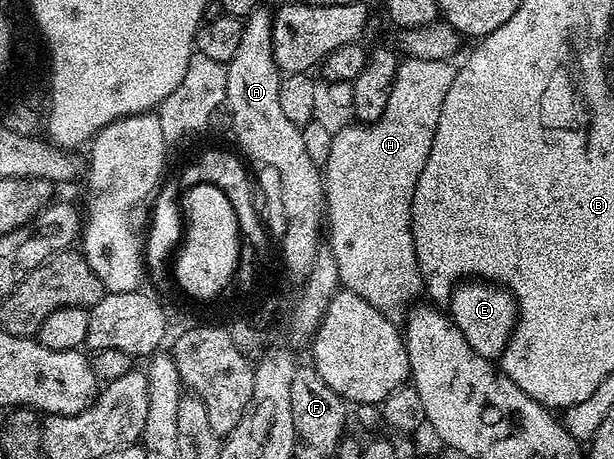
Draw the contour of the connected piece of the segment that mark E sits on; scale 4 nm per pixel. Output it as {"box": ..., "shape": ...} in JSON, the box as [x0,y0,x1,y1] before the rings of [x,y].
{"box":[448,280,518,357],"shape":[[[468,280],[457,285],[448,301],[448,314],[462,337],[482,357],[501,357],[518,321],[517,300],[505,288],[483,280]]]}

